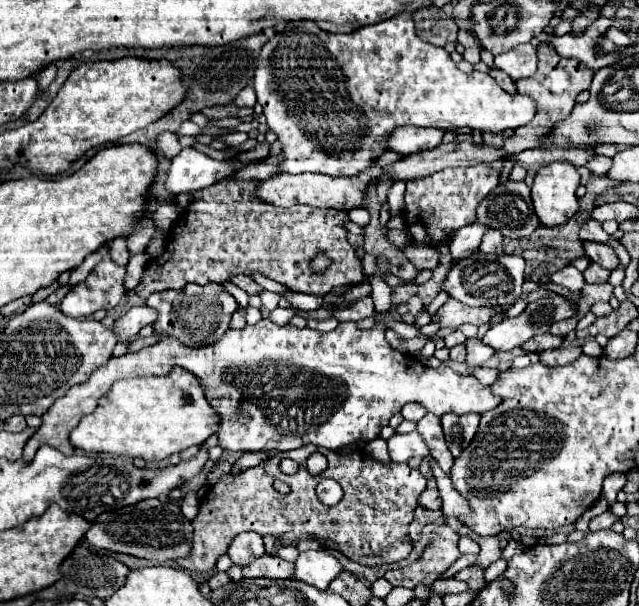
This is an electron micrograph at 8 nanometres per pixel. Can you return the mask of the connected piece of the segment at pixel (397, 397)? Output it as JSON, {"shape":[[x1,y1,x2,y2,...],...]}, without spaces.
{"shape":[[260,320,258,324,242,330,228,330,220,342,214,342,210,346,182,346,176,338,164,336,154,346,142,348,138,352,128,352,120,358,110,358,110,362,102,368,98,368,86,382,76,384,58,398,50,410,42,416,42,426,30,436,30,440,24,446,24,462,30,462,36,454,36,450,44,444,60,450,62,454,70,456,74,452,72,444,68,442,68,434,72,428,82,420,82,416,94,412,98,406,98,398,102,398,110,386,120,378,134,378,134,376,152,376,152,374,168,374,172,366,180,366,194,374,212,408,216,414,220,414,220,426,218,426,218,446,226,452,262,452,262,450,294,450,306,444,324,446,330,450,338,450,348,444,358,442,372,442,378,438,382,426,388,424,388,420,400,412,400,408,408,402,422,404,428,412,442,416,442,414,484,414,488,410,494,410,500,406,500,398,492,394,492,390,478,382,474,376,460,376,452,372,446,366,430,368,420,362,416,362,412,356,400,354,398,350,390,348,390,344,384,338,386,326,376,320,376,328,372,330,360,330,356,322,340,322,336,330,332,332,318,332,312,328,296,328,292,324,278,326,270,320]]}

